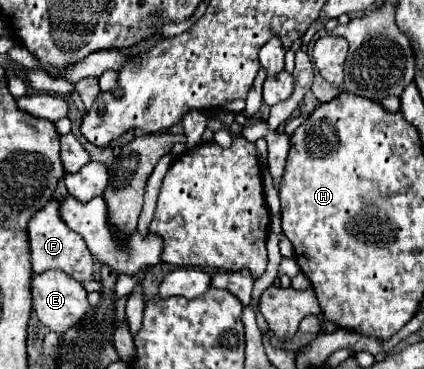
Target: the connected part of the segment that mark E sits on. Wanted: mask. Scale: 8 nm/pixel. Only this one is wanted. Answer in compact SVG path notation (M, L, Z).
M48 269L40 275L32 273L30 291L32 291L32 309L36 311L38 319L56 333L68 331L80 319L84 319L84 315L90 311L90 303L86 299L84 287L80 283L76 283L72 277L64 275L64 271L60 271L60 269Z

